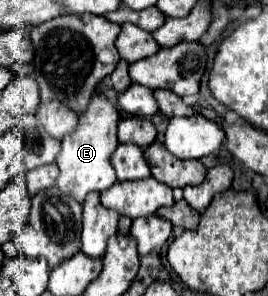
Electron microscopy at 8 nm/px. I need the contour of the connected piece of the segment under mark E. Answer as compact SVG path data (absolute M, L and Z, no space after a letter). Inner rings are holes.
M92 96L86 112L78 120L78 128L74 130L74 134L62 140L62 150L56 158L56 164L60 168L58 188L66 196L72 196L76 202L82 204L88 192L92 190L100 192L104 188L110 188L116 182L116 172L110 164L110 158L118 146L116 126L118 126L118 114L114 106L104 96Z

